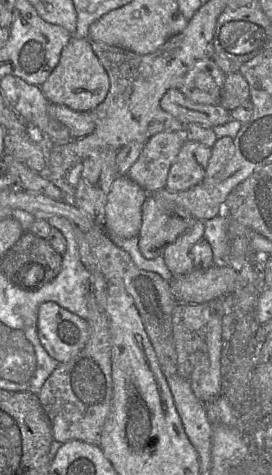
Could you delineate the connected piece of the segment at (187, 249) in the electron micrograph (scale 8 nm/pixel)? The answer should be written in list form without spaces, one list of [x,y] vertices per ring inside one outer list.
[[[205,221],[195,223],[181,234],[163,253],[164,261],[173,277],[188,274],[194,269],[191,251],[194,245],[204,238]]]

